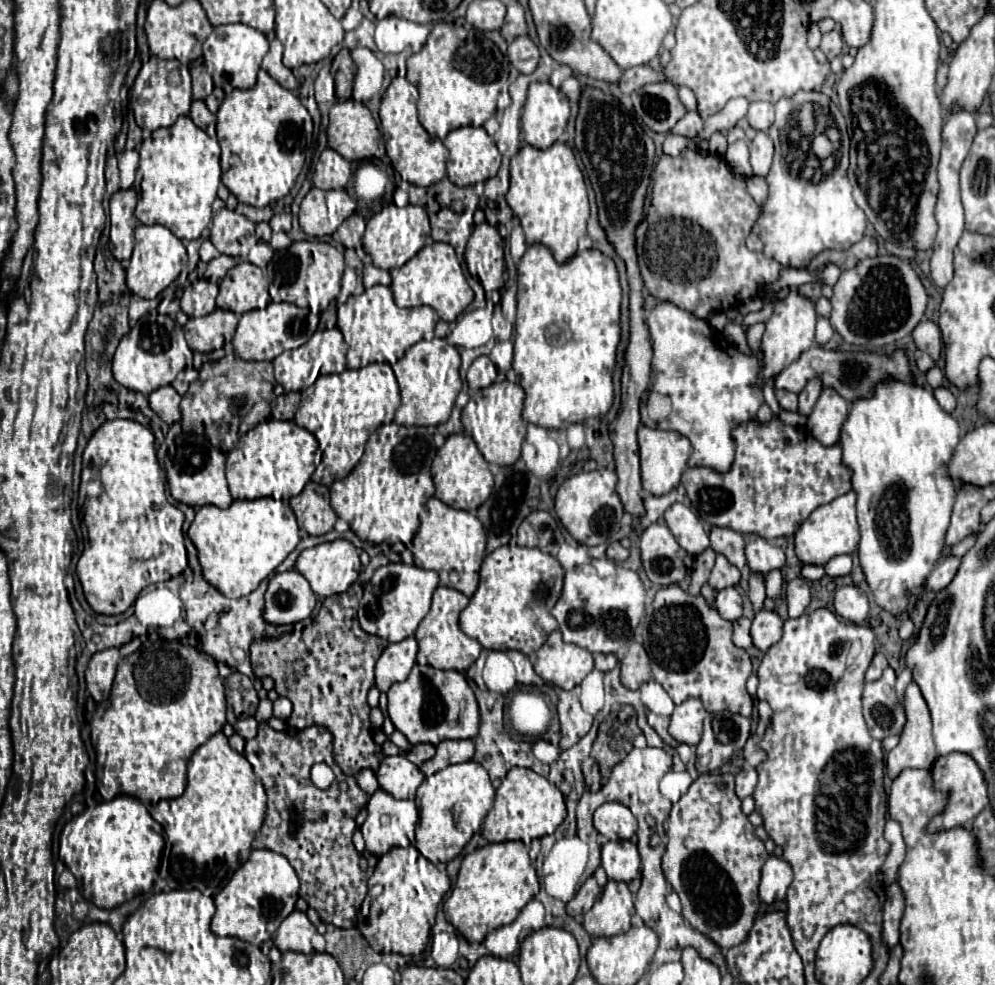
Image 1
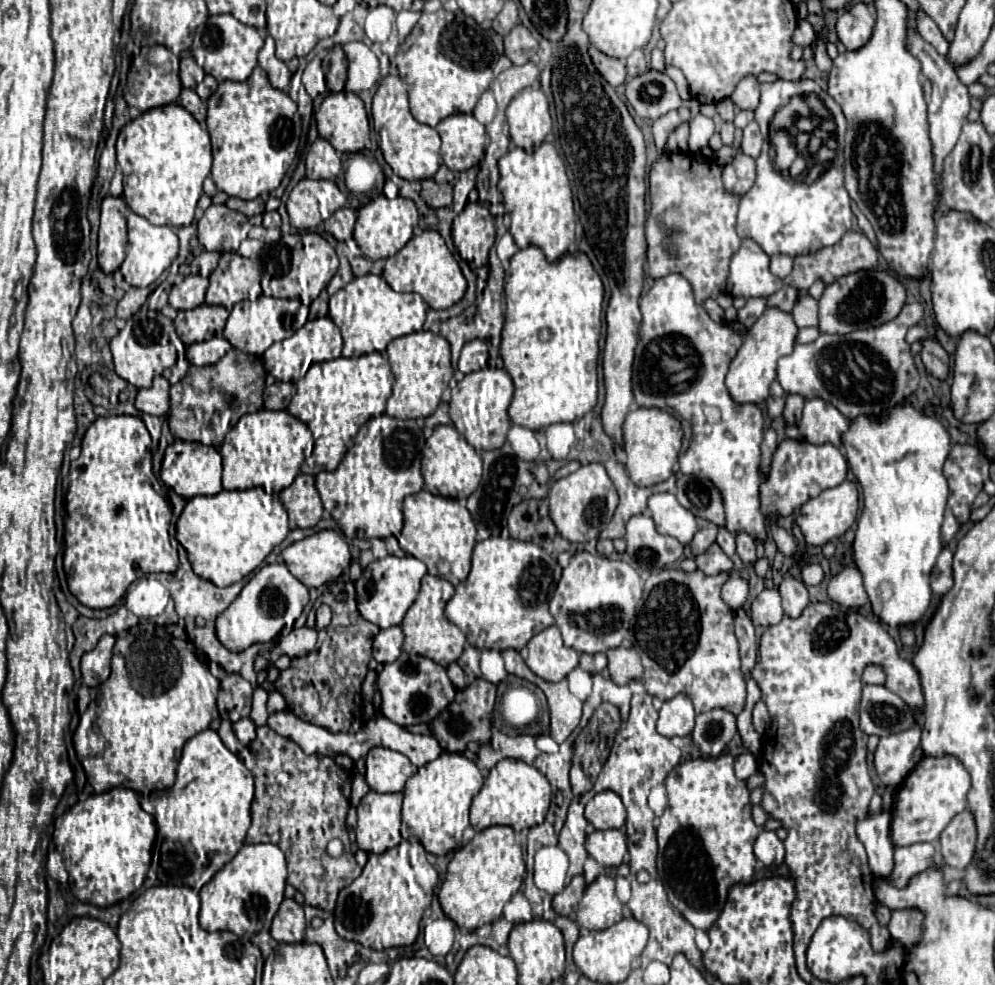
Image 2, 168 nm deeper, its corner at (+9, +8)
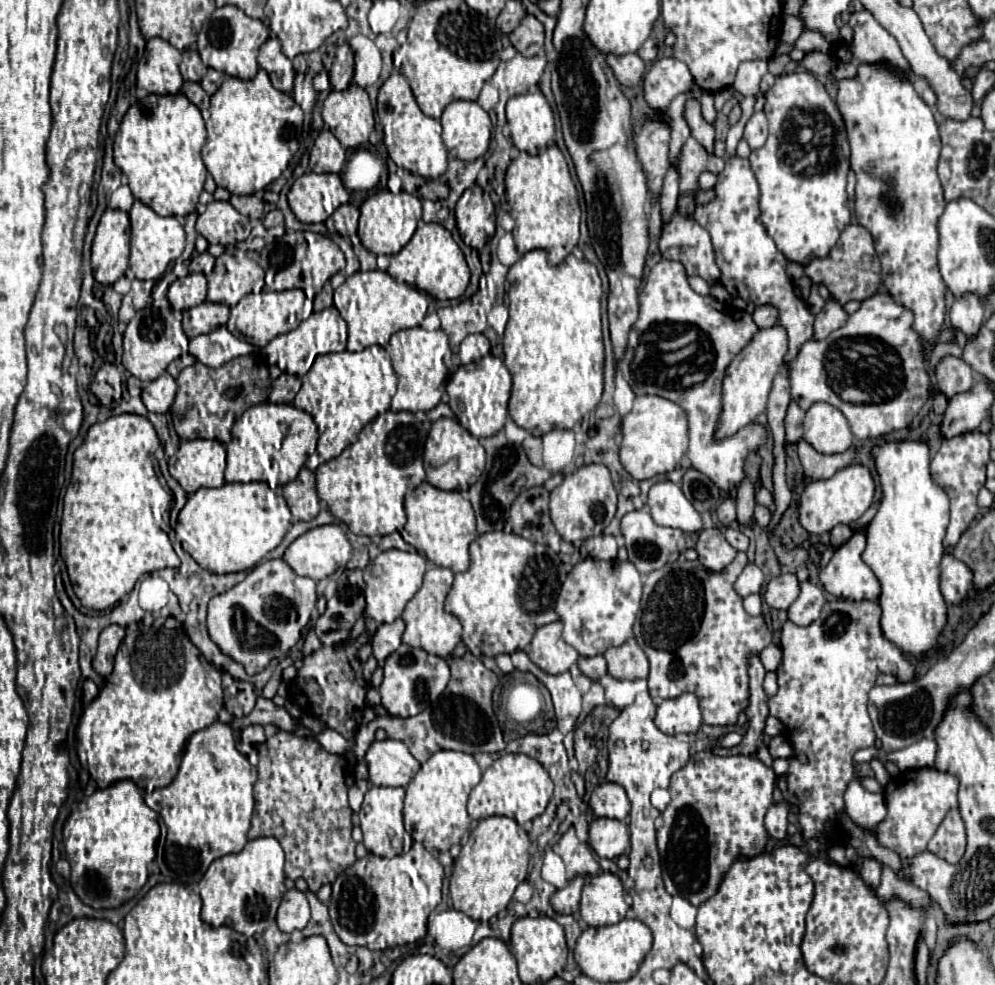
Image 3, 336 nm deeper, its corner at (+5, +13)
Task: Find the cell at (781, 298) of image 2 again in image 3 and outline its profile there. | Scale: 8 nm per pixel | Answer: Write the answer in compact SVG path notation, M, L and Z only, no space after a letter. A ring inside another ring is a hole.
M758 305L754 309L754 321L758 327L772 327L778 321L778 309L774 305Z

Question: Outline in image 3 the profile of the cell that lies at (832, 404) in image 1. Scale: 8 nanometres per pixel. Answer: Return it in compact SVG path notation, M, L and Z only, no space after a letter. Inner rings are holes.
M818 403L806 411L804 439L818 453L844 453L852 447L854 435L840 409L834 409L828 403Z

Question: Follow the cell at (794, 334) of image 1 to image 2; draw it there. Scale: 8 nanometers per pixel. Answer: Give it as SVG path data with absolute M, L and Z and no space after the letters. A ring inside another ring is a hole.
M764 310L764 314L756 320L756 324L746 332L740 350L730 362L730 370L726 374L728 394L736 404L762 404L768 398L770 384L776 378L776 362L778 358L790 354L796 344L798 328L792 320L792 314L782 314L780 310Z

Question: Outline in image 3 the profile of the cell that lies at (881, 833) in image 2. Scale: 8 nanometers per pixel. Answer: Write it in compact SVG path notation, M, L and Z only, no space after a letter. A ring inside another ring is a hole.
M852 781L844 793L848 817L868 833L874 833L876 827L886 819L886 803L882 793L866 791L860 781Z

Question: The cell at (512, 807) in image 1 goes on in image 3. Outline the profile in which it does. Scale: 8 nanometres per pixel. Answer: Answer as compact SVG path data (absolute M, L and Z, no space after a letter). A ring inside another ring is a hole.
M502 755L482 775L482 781L472 789L468 799L468 813L472 819L482 821L492 815L506 815L524 825L546 811L552 797L552 779L546 769L528 755Z

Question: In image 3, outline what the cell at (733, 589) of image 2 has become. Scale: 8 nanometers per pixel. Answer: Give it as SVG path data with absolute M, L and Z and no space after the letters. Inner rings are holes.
M748 563L748 565L744 567L744 571L740 573L740 577L736 579L734 591L736 591L740 597L746 597L746 595L750 595L750 593L760 593L762 583L764 583L762 571L760 571L754 563Z

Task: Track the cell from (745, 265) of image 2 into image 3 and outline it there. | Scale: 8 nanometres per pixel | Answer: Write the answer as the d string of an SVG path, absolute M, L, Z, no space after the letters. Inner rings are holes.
M726 157L726 167L718 175L718 183L716 183L716 199L710 205L698 205L696 211L694 211L694 219L704 229L708 229L710 235L712 235L712 245L714 245L714 251L716 251L716 263L722 271L720 283L726 287L726 291L730 295L736 295L736 297L740 297L748 303L754 303L754 305L772 303L772 305L780 307L778 323L788 331L788 347L790 347L788 355L786 355L786 361L788 361L798 353L802 343L806 343L808 339L814 337L814 315L806 309L806 303L800 301L794 295L792 281L786 275L786 263L788 261L776 249L774 241L768 237L766 229L756 221L756 217L758 217L758 183L756 183L756 177L750 169L750 161L742 159L742 157Z

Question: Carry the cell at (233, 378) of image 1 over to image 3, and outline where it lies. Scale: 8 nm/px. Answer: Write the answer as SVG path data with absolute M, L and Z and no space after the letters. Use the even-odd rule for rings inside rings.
M250 353L228 361L226 365L212 369L202 363L182 369L176 379L178 393L170 409L174 429L180 439L218 439L222 443L230 441L230 429L234 421L252 405L266 401L272 379L268 375L268 365L260 353Z

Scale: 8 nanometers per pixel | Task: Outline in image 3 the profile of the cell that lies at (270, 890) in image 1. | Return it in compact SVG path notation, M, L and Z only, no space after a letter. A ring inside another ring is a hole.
M274 837L248 841L240 853L216 859L200 881L202 919L214 927L226 925L244 935L256 935L276 919L284 887L284 851Z

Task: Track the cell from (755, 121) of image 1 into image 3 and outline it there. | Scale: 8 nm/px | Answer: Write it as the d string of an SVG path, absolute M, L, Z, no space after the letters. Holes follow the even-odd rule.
M744 61L738 67L736 81L732 83L732 89L746 97L746 95L758 95L760 93L760 81L768 73L766 61Z

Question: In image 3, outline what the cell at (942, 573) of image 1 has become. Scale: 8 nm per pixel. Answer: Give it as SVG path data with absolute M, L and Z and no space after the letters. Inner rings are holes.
M946 553L940 563L940 591L948 603L960 603L964 597L974 595L972 571L950 553Z

